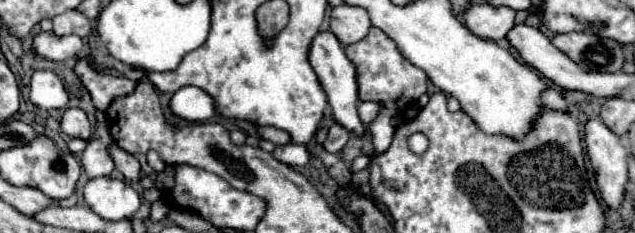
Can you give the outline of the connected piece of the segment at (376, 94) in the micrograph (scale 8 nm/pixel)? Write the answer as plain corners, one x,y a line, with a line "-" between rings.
372,27
370,33
366,35
366,39
348,45
346,49
348,59
356,65
356,77
358,77
358,95
360,101
376,101
382,105
378,119
374,123
368,125
370,133
372,133
372,143
376,153
384,153
390,143
392,143
392,135
394,135
394,127
390,125
390,117
402,113
406,107
410,107
412,103
418,101
418,97
422,93
426,93
428,87
428,77
422,69
414,67
396,47
394,39
390,39
384,31
380,31
378,27

